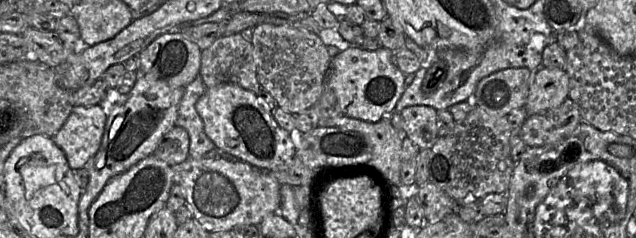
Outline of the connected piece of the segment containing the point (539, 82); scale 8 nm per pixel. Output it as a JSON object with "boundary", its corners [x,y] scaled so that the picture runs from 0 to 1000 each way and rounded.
{"boundary":[[[851,277],[838,298],[824,462],[830,487],[879,450],[895,408],[896,332],[887,290]]]}

